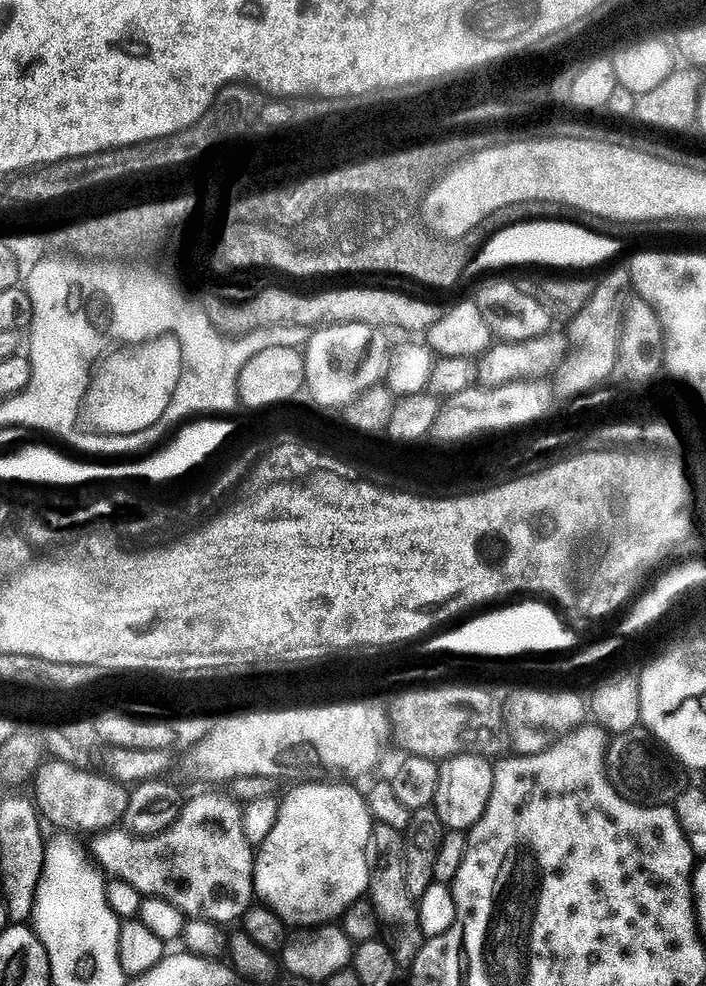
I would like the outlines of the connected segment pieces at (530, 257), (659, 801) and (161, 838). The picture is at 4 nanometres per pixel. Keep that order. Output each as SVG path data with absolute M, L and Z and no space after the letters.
M522 222L511 230L497 232L494 238L483 241L479 254L471 262L471 271L474 273L488 272L491 268L516 268L519 264L553 264L556 268L596 268L619 254L621 241L610 236L601 236L599 232L592 232L589 228L576 224Z
M629 734L615 737L607 745L604 766L608 773L608 783L623 800L643 808L675 805L682 791L680 776L668 765L669 757L660 756L661 749L651 739L648 740L643 740L640 734Z
M196 796L184 805L184 811L171 826L157 836L136 836L117 826L99 833L92 844L90 856L111 879L130 882L141 897L165 900L185 917L205 920L219 926L243 921L256 896L256 862L254 848L246 842L240 825L241 809L222 796Z

